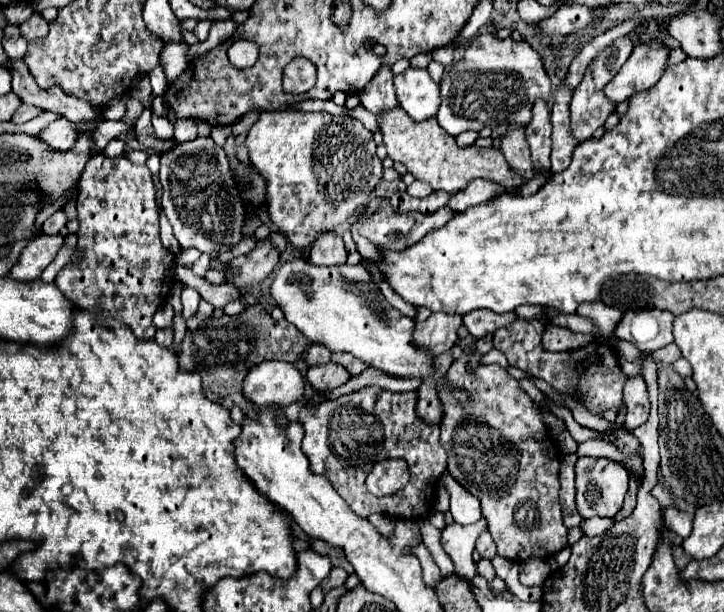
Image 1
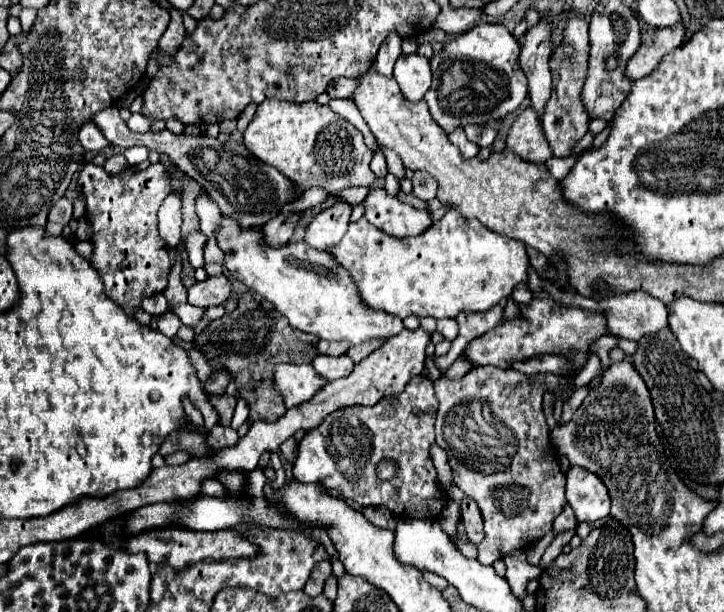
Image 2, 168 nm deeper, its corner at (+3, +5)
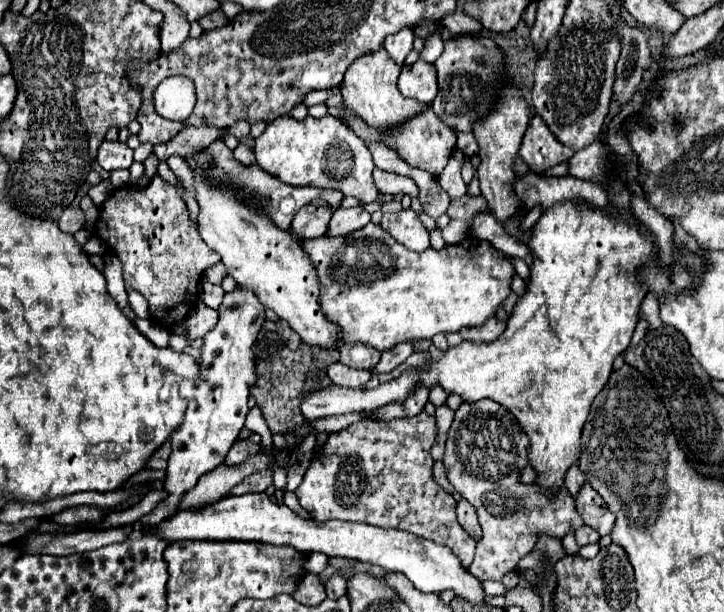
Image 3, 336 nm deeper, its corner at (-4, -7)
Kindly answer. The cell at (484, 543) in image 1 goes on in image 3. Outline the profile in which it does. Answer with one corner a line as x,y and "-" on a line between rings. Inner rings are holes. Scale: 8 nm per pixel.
460,500
458,502
456,516
458,516
458,524
478,542
482,538
482,530
480,530
480,522
478,522
476,510
472,508
472,504
468,504
468,500

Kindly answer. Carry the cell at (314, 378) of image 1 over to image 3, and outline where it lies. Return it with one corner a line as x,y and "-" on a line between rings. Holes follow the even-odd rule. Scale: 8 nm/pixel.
334,362
330,368
328,368
328,376
334,384
338,386
346,386
346,388
362,388
368,380
370,380
370,372
368,370
356,370
356,368
350,368
342,362

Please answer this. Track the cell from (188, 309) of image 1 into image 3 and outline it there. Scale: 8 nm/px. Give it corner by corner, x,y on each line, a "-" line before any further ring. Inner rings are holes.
136,318
134,320
134,326
154,344
154,346
166,346
168,344
168,336
170,332
164,330
162,326
150,322
150,320
144,320
144,318

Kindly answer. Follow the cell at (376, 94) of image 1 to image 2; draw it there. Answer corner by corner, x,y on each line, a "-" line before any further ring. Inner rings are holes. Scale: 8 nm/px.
391,34
381,44
371,68
383,76
393,76
393,66
395,66
395,60
399,58
399,54
401,54
401,40
399,40
399,36

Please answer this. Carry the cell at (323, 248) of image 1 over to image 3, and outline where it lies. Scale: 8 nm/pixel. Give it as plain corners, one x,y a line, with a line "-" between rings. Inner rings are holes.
364,206
356,208
338,208
334,210
334,216
330,220
330,236
344,236
358,228
364,228
370,222
370,214
364,210

